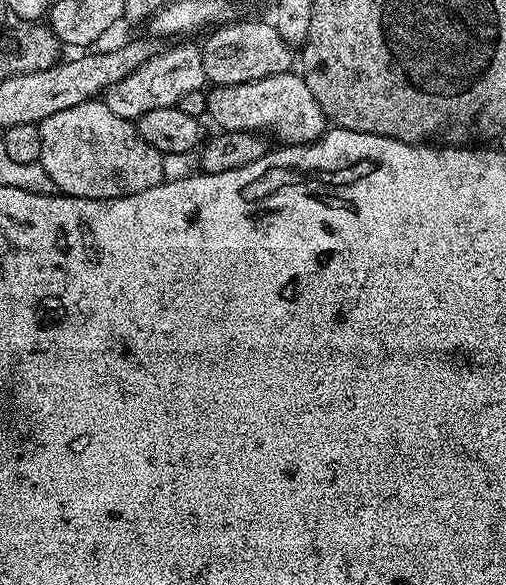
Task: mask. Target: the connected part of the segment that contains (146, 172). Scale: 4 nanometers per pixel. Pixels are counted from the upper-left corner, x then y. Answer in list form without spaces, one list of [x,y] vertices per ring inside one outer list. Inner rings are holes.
[[[92,99],[77,103],[77,107],[68,107],[65,111],[57,111],[57,115],[49,115],[49,119],[40,121],[38,127],[41,131],[41,155],[38,162],[45,167],[45,173],[49,175],[49,179],[53,179],[60,194],[85,199],[117,199],[149,191],[149,187],[162,185],[165,180],[163,154],[149,147],[145,139],[141,139],[135,121],[113,115],[106,100]]]

